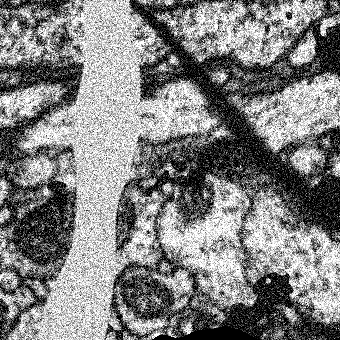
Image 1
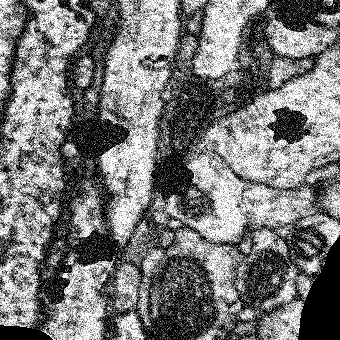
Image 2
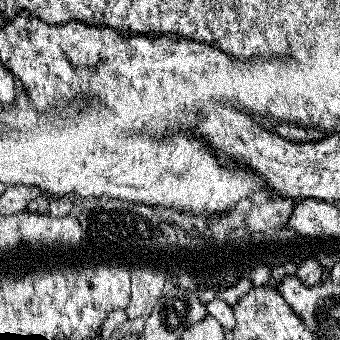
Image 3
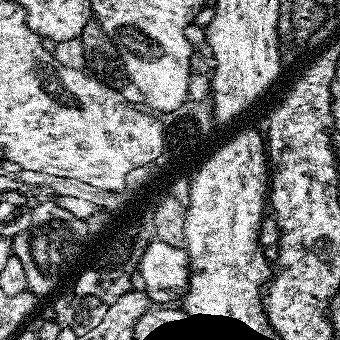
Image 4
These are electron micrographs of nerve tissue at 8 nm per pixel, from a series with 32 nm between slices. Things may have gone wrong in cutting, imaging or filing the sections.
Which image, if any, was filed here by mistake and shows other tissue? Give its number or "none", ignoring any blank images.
none

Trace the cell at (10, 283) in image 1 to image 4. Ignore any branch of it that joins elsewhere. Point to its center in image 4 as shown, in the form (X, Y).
(50, 332)

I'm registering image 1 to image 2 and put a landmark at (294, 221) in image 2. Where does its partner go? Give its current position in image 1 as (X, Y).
(215, 302)

